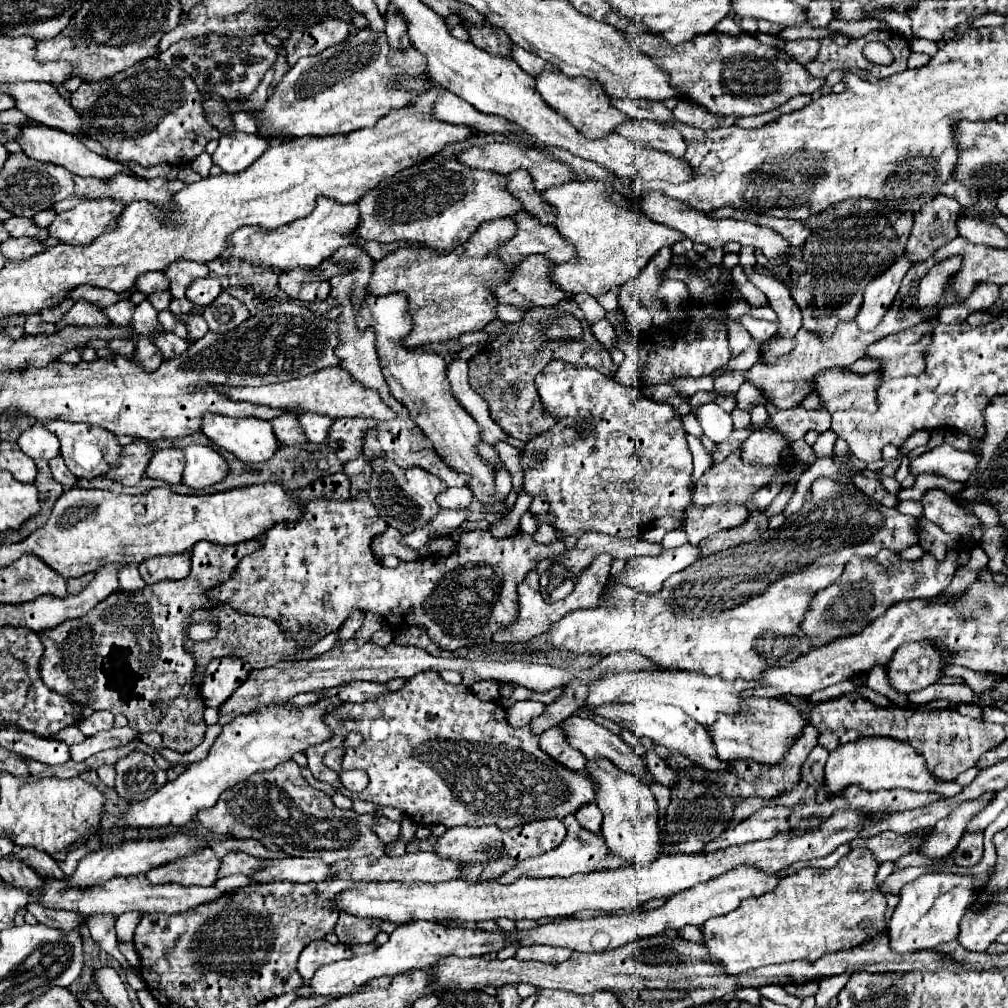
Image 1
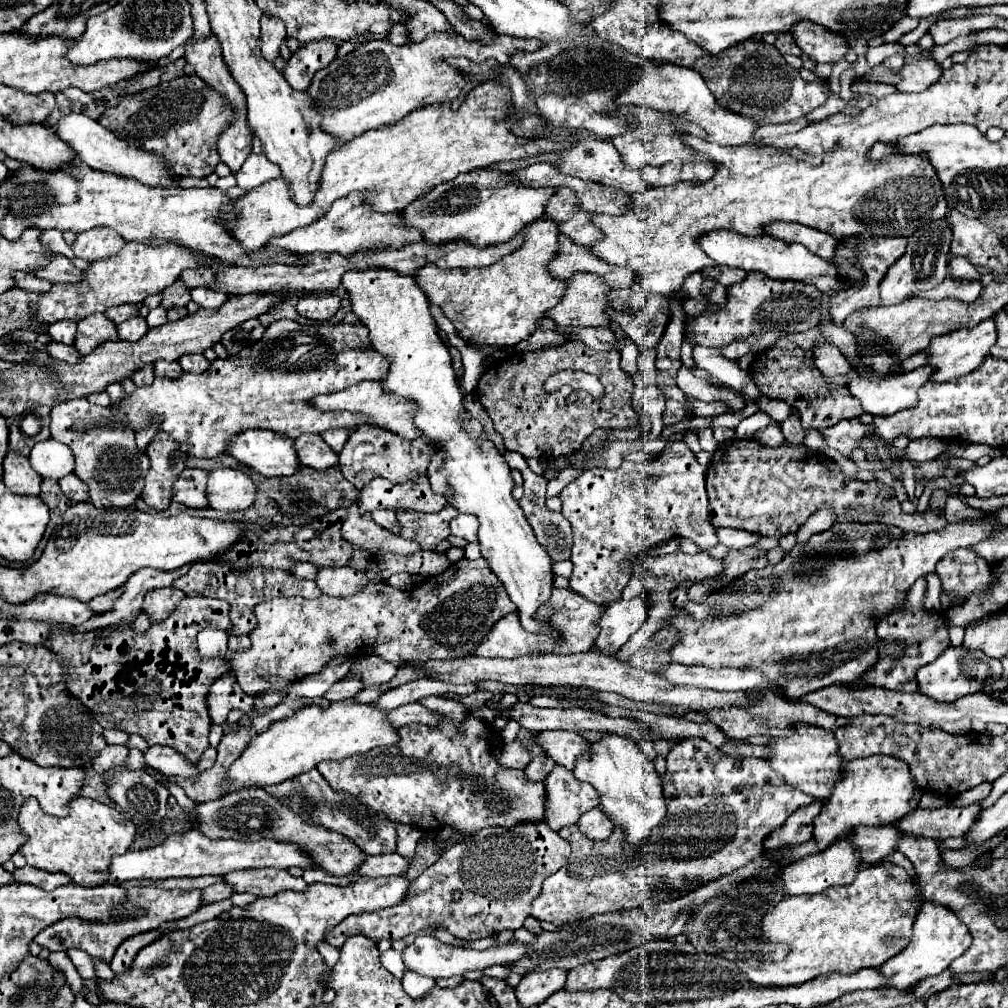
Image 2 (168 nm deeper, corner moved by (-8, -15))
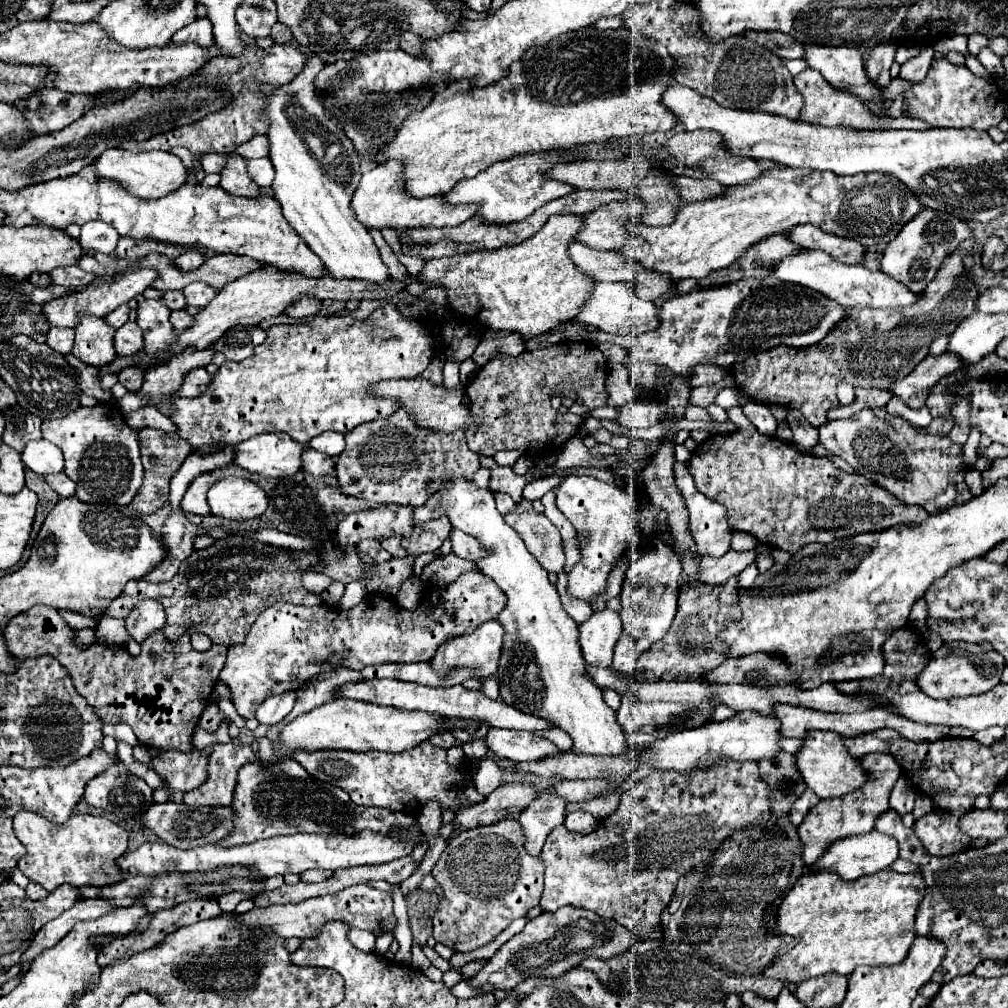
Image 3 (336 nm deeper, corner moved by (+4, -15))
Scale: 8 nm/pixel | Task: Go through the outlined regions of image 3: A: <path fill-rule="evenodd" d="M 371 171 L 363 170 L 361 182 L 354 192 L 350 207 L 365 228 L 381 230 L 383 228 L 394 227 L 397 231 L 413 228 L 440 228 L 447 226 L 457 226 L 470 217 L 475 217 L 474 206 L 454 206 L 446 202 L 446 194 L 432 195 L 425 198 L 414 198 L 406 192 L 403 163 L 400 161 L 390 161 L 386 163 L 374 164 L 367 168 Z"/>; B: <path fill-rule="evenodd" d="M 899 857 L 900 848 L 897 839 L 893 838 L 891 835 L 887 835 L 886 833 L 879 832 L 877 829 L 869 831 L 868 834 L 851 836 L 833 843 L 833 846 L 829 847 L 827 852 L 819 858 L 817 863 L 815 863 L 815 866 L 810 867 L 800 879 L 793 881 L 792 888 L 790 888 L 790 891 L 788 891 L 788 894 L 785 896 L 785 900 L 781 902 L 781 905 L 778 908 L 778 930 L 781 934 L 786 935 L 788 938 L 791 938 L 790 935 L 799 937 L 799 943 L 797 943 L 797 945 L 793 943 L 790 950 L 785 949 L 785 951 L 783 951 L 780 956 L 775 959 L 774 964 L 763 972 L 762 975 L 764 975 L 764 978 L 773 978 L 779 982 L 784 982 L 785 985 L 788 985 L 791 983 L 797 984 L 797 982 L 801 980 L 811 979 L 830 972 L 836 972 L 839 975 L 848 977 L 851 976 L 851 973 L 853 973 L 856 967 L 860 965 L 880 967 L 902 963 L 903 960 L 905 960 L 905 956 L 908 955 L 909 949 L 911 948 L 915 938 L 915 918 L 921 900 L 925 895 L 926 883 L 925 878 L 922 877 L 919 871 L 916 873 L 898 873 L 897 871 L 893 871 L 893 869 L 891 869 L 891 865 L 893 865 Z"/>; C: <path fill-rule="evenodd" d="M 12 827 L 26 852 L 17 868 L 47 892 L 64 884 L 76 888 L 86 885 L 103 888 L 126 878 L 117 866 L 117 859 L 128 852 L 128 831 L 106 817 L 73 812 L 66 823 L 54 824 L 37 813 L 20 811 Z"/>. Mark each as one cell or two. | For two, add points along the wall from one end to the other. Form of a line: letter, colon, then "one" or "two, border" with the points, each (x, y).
A: one
B: two, border (890, 869), (863, 874), (850, 880), (845, 880), (830, 869), (807, 870)
C: one

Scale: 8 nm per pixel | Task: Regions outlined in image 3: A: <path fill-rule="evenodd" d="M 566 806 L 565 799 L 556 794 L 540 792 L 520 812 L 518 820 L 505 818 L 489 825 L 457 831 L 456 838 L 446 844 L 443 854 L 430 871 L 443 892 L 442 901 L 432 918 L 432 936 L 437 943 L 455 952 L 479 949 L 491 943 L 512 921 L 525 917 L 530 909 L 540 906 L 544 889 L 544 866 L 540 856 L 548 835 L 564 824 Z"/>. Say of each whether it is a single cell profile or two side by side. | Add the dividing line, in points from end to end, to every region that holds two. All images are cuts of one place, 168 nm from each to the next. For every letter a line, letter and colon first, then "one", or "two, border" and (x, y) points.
A: two, border (518, 820), (524, 836), (524, 847), (530, 854), (539, 856)

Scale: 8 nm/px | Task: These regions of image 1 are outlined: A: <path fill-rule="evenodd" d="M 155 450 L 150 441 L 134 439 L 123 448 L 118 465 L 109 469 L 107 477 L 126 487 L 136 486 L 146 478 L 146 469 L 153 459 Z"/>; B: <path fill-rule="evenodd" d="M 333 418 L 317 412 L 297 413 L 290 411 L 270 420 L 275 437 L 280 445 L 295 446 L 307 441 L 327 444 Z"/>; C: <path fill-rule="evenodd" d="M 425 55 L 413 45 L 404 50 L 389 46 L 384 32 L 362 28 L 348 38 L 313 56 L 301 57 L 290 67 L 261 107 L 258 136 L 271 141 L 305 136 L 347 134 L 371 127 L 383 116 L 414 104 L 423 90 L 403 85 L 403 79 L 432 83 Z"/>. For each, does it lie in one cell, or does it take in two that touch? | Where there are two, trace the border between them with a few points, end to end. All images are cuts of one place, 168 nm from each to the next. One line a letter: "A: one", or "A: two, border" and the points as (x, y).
A: one
B: two, border (297, 413), (296, 418), (308, 440)
C: one

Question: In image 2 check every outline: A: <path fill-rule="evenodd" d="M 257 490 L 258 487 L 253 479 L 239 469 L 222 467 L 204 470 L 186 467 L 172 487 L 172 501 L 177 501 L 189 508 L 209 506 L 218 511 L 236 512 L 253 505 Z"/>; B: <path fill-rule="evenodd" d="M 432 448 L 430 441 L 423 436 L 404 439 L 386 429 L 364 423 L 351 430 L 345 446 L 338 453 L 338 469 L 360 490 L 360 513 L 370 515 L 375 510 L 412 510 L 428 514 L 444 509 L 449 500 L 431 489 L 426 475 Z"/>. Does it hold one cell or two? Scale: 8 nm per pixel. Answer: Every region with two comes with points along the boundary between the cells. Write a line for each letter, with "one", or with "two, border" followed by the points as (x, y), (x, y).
A: two, border (208, 470), (204, 489), (208, 505)
B: two, border (425, 474), (414, 475), (400, 482), (393, 482), (376, 475), (363, 488), (359, 489)

